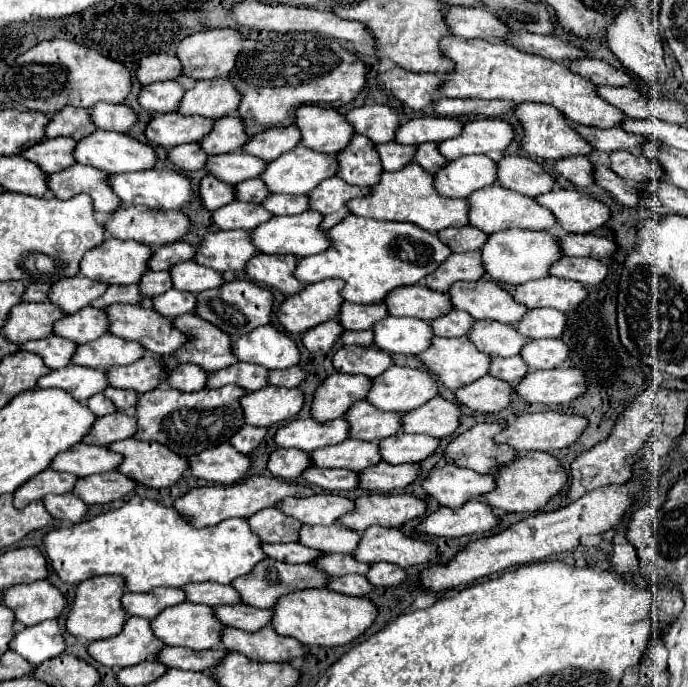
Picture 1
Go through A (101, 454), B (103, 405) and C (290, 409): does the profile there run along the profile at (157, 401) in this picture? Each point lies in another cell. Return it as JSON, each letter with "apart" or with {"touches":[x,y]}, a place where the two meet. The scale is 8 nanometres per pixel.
{"A":"apart","B":"apart","C":{"touches":[242,408]}}

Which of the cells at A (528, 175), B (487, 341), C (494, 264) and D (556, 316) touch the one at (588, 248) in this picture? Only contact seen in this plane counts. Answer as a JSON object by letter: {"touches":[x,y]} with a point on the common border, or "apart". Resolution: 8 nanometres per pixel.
{"A":"apart","B":"apart","C":{"touches":[560,246]},"D":"apart"}

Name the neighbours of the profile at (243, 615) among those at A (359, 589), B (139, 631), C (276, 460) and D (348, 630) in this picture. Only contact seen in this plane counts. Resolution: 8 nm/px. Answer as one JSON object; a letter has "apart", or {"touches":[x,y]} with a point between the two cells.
{"A":"apart","B":"apart","C":"apart","D":{"touches":[272,616]}}

